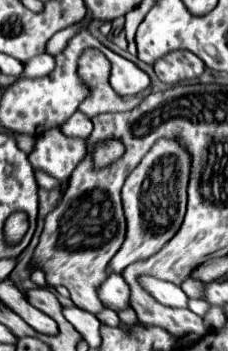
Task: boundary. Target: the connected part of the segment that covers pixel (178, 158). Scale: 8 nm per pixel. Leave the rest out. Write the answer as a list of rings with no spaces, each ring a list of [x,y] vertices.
[[[159,139],[141,163],[129,173],[121,197],[127,217],[127,237],[121,249],[109,261],[113,273],[121,273],[135,261],[155,255],[181,227],[187,205],[187,179],[189,177],[189,153],[171,139]]]

